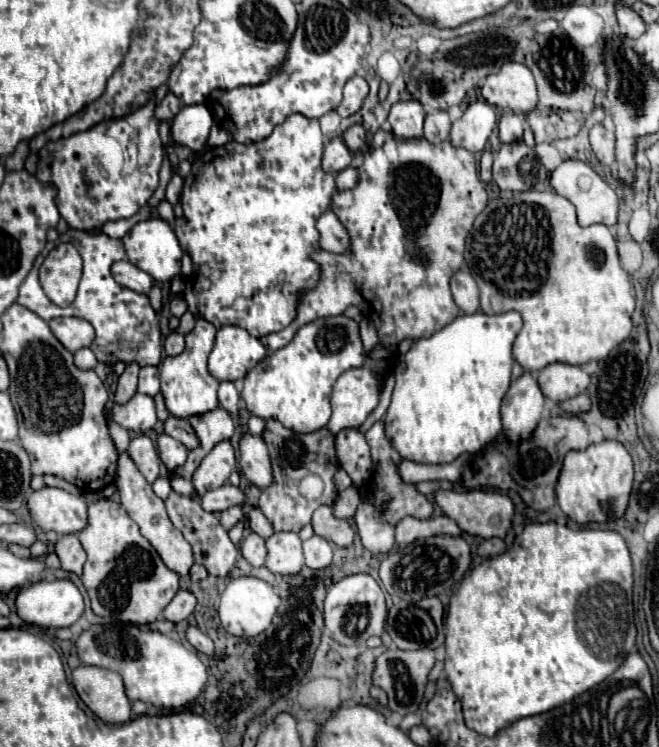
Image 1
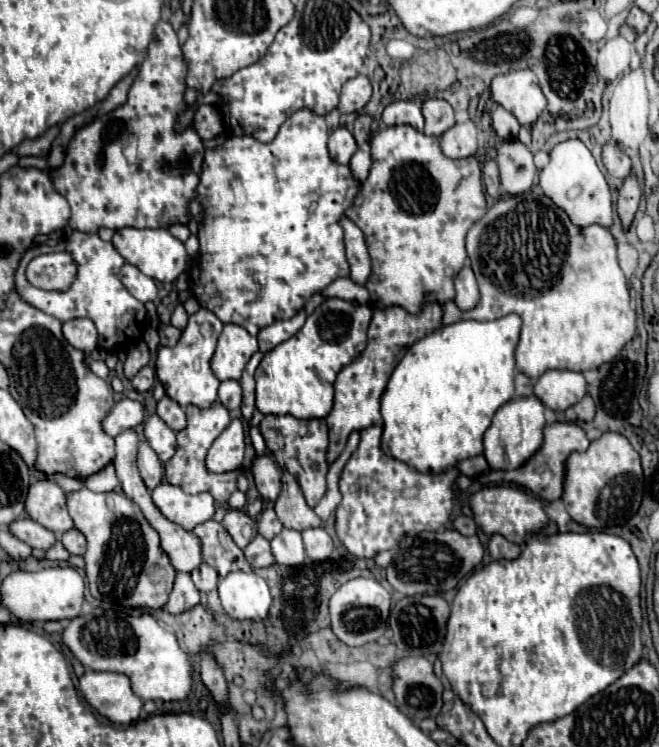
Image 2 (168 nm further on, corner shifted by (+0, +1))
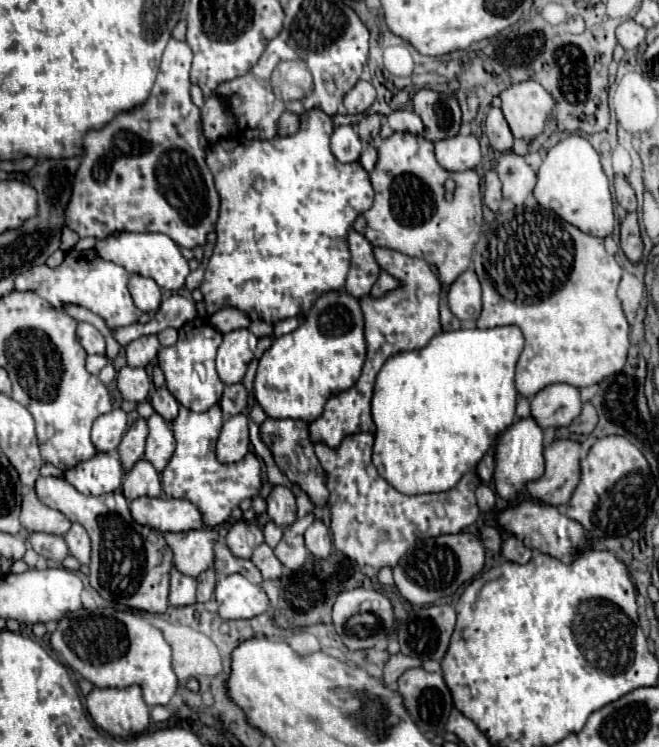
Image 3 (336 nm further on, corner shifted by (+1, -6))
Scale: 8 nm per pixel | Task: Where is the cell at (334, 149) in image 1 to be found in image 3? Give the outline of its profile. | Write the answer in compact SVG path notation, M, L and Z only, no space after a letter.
M351 125L335 127L335 131L331 135L331 151L335 153L335 157L339 161L343 161L343 163L357 161L361 155L361 149L363 149L361 139Z

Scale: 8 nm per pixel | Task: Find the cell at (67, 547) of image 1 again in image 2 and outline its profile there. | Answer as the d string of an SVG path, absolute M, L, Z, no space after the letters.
M72 528L72 530L68 530L64 536L62 536L62 544L64 544L64 548L74 556L82 556L84 552L86 552L86 538L76 530L76 528Z

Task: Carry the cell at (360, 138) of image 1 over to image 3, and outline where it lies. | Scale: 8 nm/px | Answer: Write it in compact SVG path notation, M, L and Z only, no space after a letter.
M371 113L367 117L363 117L357 125L357 131L359 131L359 137L361 141L369 141L371 137L379 135L379 129L381 129L381 121L383 117L379 113Z

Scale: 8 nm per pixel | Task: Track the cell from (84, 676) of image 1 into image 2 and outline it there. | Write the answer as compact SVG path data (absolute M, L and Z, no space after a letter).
M86 670L78 688L86 702L114 724L132 724L140 718L142 700L130 690L130 680L124 674Z

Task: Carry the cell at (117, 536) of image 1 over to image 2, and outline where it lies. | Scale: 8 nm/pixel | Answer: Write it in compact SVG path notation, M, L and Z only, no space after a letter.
M88 488L68 494L68 512L74 528L88 540L86 578L96 600L118 604L122 608L162 608L172 592L176 570L160 548L156 530L152 530L140 508L122 492L96 494Z

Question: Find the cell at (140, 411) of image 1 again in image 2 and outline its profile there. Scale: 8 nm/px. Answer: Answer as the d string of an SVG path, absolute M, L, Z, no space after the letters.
M122 398L118 400L110 414L104 418L104 430L108 430L110 436L118 436L124 430L136 428L144 422L144 404L138 400Z

